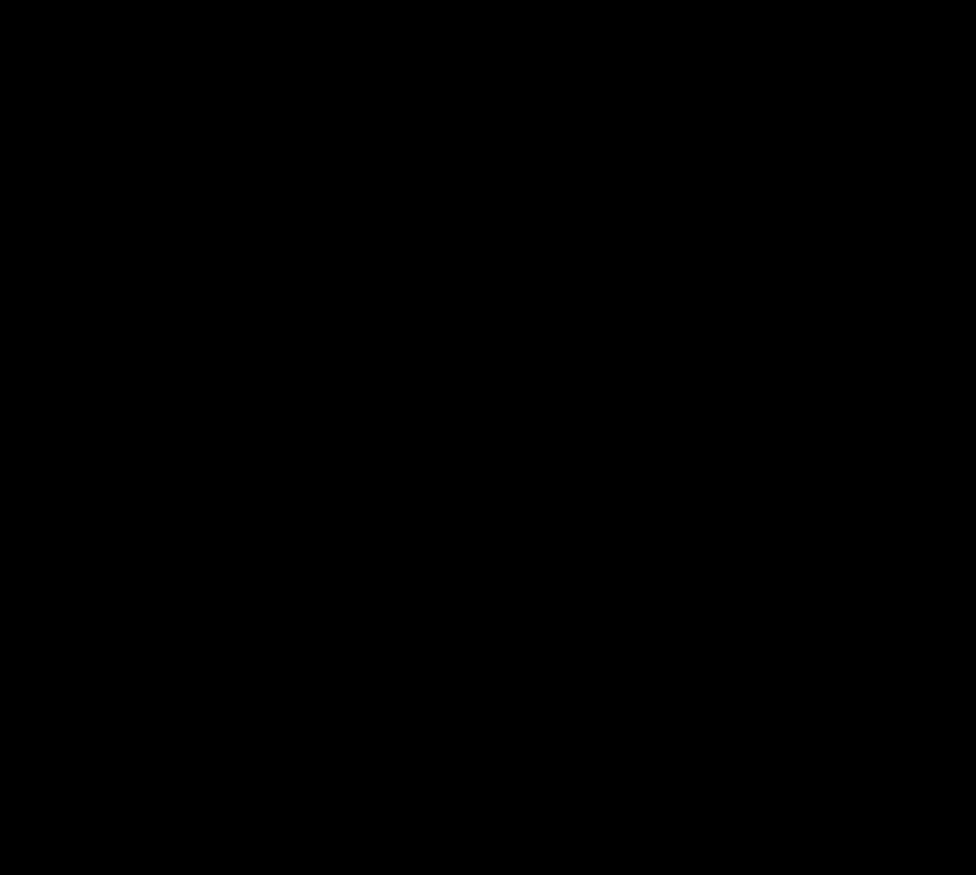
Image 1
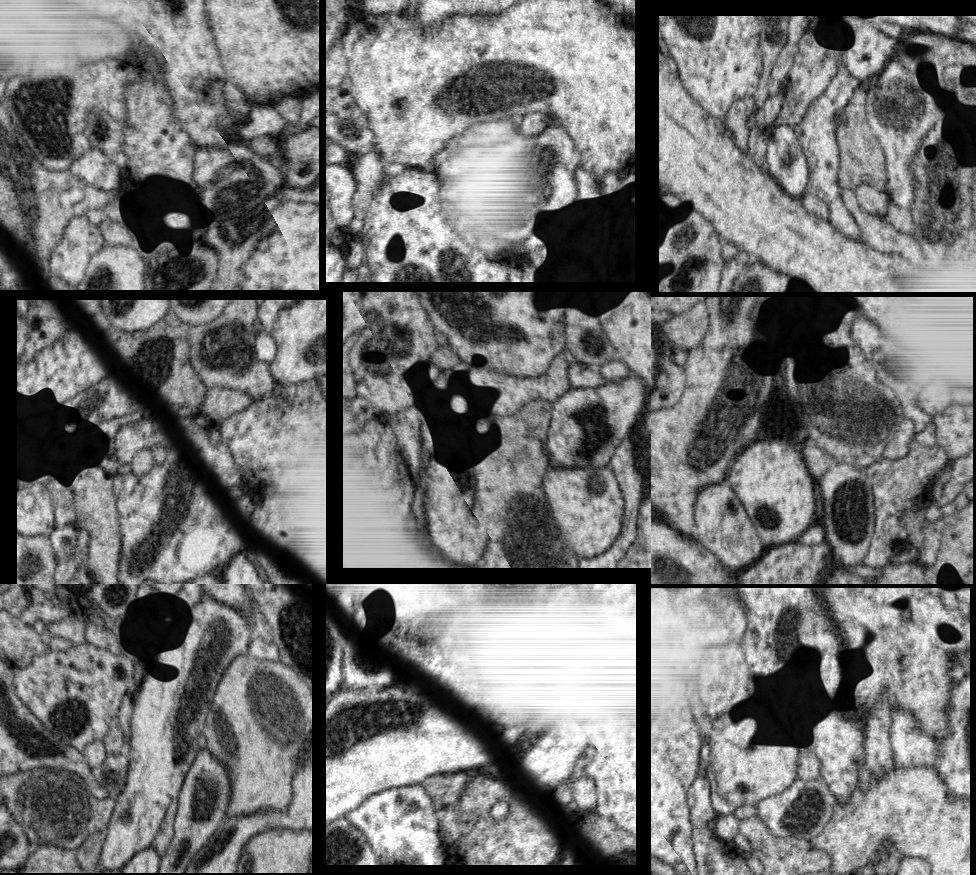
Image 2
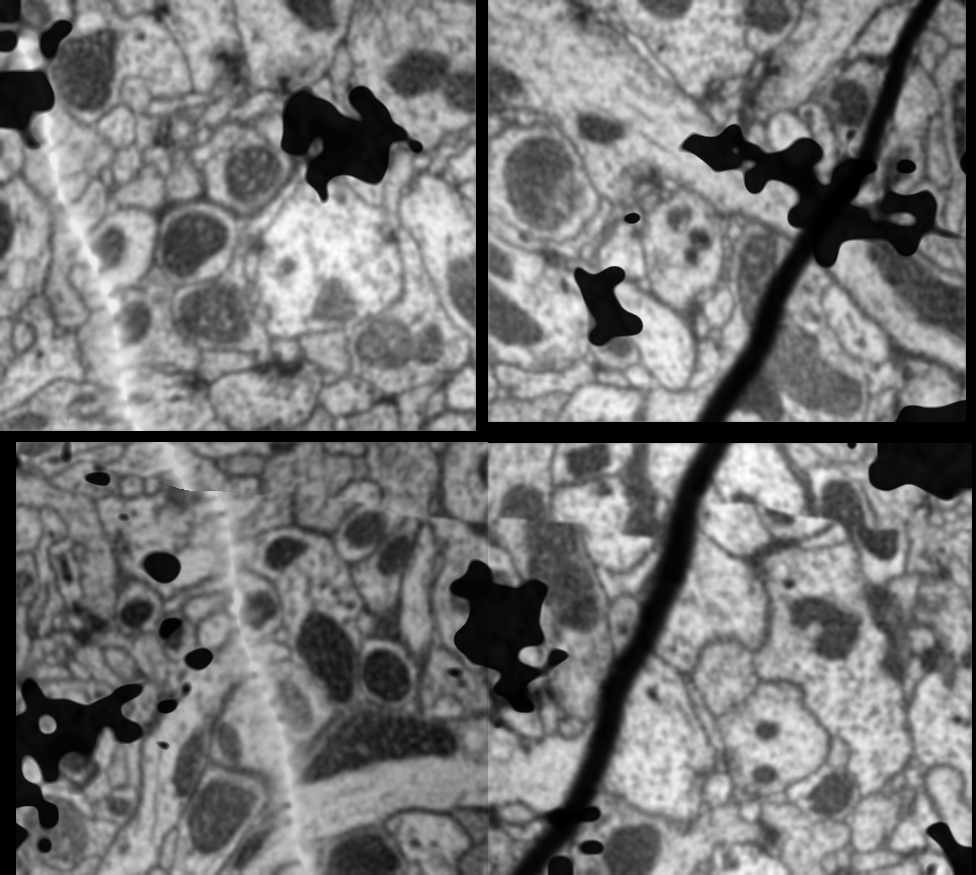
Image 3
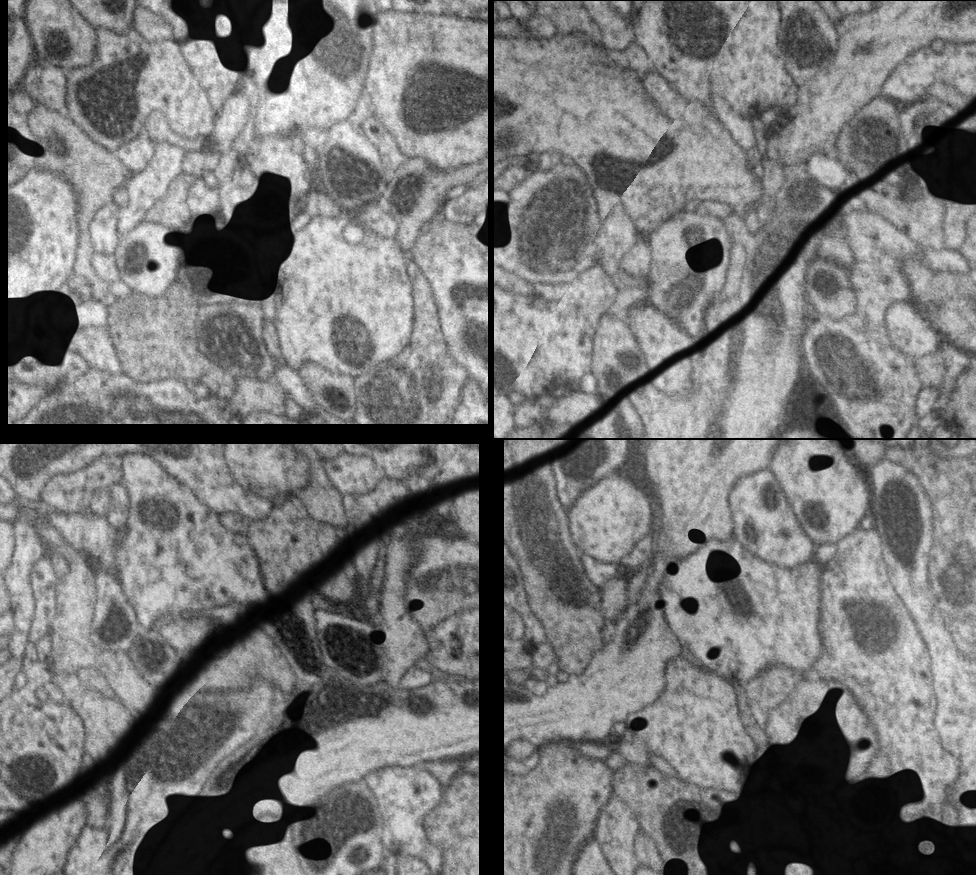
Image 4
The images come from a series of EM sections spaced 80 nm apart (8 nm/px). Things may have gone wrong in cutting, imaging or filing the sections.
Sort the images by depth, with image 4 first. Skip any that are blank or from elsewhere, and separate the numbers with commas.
4, 3, 2

